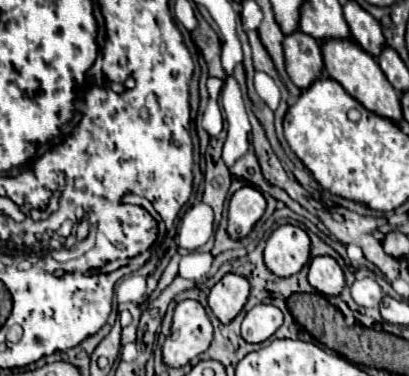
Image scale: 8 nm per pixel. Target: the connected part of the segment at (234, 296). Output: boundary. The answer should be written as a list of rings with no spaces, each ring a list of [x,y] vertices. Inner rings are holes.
[[[227,273],[209,293],[209,307],[221,323],[237,317],[249,297],[249,281],[237,273]]]

